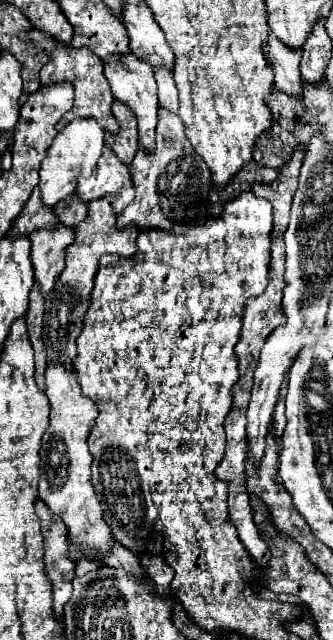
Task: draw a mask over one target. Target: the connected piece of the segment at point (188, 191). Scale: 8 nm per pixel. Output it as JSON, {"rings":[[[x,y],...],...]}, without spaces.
{"rings":[[[161,107],[155,133],[155,151],[149,153],[139,147],[133,163],[129,165],[135,183],[135,199],[121,213],[121,219],[129,219],[139,227],[181,227],[181,233],[205,225],[211,185],[209,167],[185,137],[179,115]]]}

